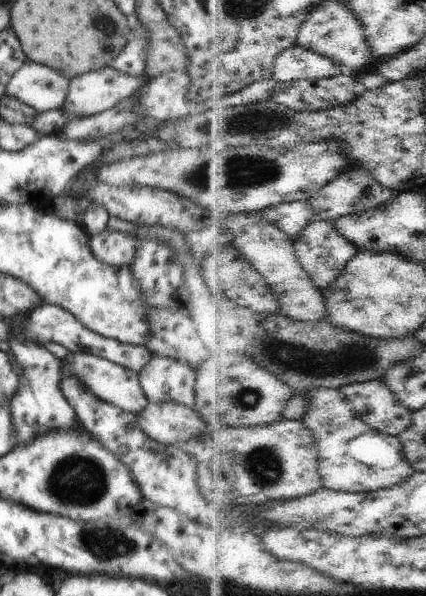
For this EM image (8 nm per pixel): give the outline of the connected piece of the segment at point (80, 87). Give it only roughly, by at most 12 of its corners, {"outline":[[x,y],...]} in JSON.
{"outline":[[112,66],[70,79],[62,108],[79,119],[114,108],[148,76]]}

